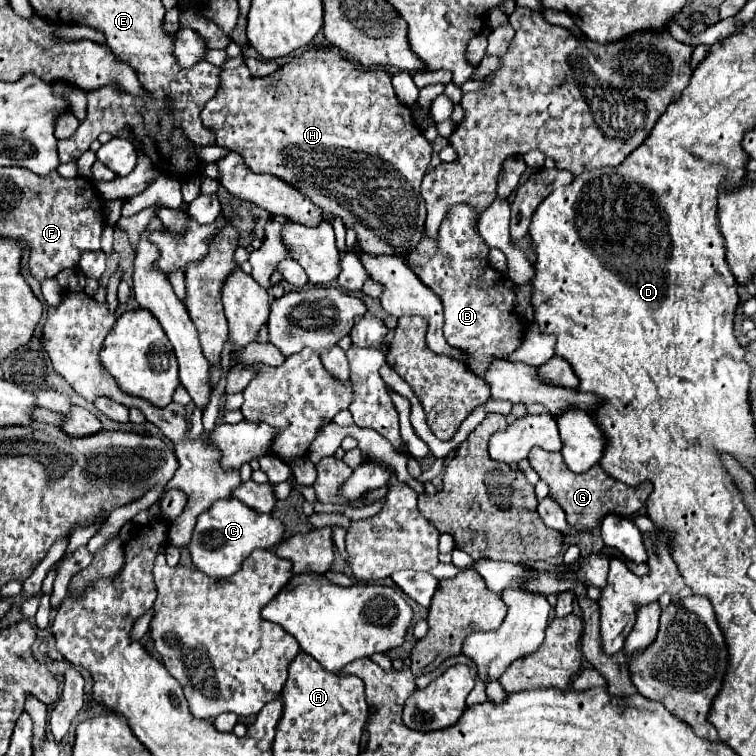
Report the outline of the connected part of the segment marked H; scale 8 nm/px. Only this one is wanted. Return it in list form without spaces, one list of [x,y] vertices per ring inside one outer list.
[[[316,49],[304,51],[300,57],[294,57],[290,63],[282,65],[278,71],[274,71],[272,75],[266,75],[266,77],[254,77],[254,75],[250,75],[246,65],[240,65],[236,69],[226,69],[220,73],[218,91],[202,109],[202,123],[206,129],[210,129],[214,133],[216,145],[220,145],[228,151],[240,153],[248,169],[252,169],[254,173],[270,173],[270,175],[282,179],[290,187],[298,189],[304,197],[308,197],[316,207],[320,207],[326,217],[330,217],[330,219],[340,217],[344,227],[356,231],[356,243],[368,255],[398,255],[404,259],[420,243],[422,231],[424,231],[424,221],[426,221],[426,203],[420,195],[420,183],[422,183],[426,169],[430,165],[432,145],[424,139],[418,123],[414,121],[412,109],[402,105],[396,99],[396,93],[392,89],[392,73],[390,71],[358,69],[354,63],[350,63],[348,59],[344,59],[332,51],[316,51]]]

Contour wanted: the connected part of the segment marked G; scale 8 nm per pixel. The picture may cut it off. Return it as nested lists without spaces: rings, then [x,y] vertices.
[[[534,447],[530,451],[528,459],[530,459],[530,465],[538,471],[540,479],[548,483],[550,495],[566,511],[568,523],[578,531],[592,531],[598,525],[598,521],[608,513],[618,513],[618,515],[634,515],[634,513],[638,513],[644,507],[644,503],[646,503],[646,499],[648,499],[648,495],[652,491],[650,481],[644,481],[644,483],[640,483],[636,487],[630,487],[630,485],[626,485],[626,483],[622,483],[618,479],[608,477],[602,469],[598,469],[598,465],[590,467],[590,471],[586,471],[586,473],[574,473],[574,471],[570,471],[566,467],[560,453],[542,451],[540,447]]]

